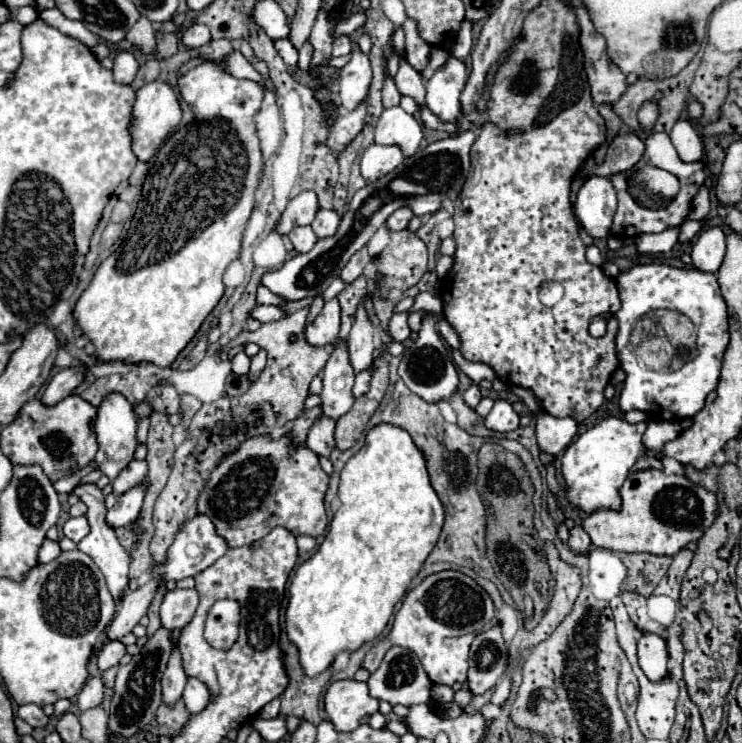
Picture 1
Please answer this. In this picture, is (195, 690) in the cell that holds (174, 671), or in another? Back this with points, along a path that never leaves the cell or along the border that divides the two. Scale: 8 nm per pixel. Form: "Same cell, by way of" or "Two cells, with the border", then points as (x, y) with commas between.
Two cells, with the border (181, 701), (183, 691), (186, 687), (186, 682), (188, 681), (189, 677)

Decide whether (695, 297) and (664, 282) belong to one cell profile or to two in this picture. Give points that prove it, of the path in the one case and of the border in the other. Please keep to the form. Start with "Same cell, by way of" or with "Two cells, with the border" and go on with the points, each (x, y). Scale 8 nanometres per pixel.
Same cell, by way of (686, 292)

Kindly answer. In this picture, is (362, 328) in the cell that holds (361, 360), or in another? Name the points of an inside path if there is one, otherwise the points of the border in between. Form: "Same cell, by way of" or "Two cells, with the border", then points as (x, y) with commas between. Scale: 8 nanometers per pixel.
Same cell, by way of (367, 344)

